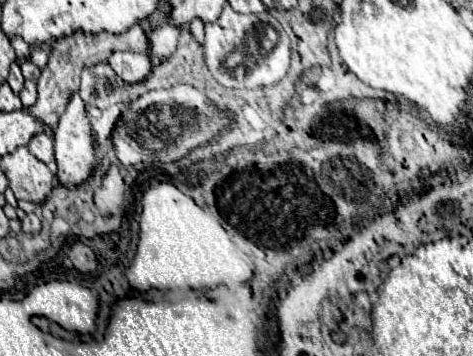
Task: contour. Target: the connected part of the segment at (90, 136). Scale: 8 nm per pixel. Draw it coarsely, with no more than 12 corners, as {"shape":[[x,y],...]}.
{"shape":[[79,93],[54,129],[60,183],[96,167],[96,133]]}

